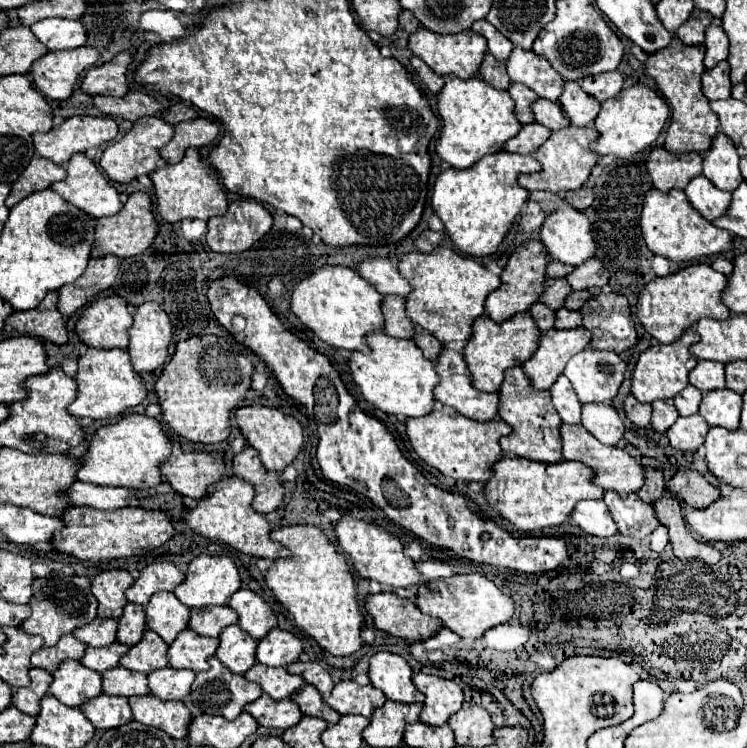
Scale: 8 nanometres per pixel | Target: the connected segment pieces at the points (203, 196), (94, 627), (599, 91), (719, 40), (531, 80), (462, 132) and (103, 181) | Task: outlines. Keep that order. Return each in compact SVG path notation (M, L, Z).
M189 148L185 158L177 164L165 164L149 174L157 196L157 214L165 222L181 222L185 218L209 220L211 216L223 216L227 212L227 196L217 178L203 166L197 148Z
M99 616L87 626L73 630L73 636L87 646L109 646L111 642L115 642L115 634L117 634L117 622Z
M609 72L609 74L597 74L597 76L589 76L581 82L581 88L597 98L599 102L605 102L607 98L613 98L619 94L623 86L623 78L619 72Z
M711 24L709 30L705 32L705 66L707 68L713 68L717 62L725 60L727 54L729 54L729 40L723 32L721 26L717 24Z
M515 48L507 60L507 74L511 82L521 82L529 86L535 94L547 100L557 100L561 94L563 78L551 68L545 58L537 58L537 54Z
M447 76L437 96L437 110L441 116L441 132L435 152L453 168L469 168L485 154L499 152L503 142L513 138L521 128L521 122L513 116L511 96L505 90L495 90L477 76L469 80Z
M73 154L73 158L65 164L65 170L65 180L53 182L51 188L67 202L93 218L111 216L121 210L123 204L119 200L119 192L85 154Z

